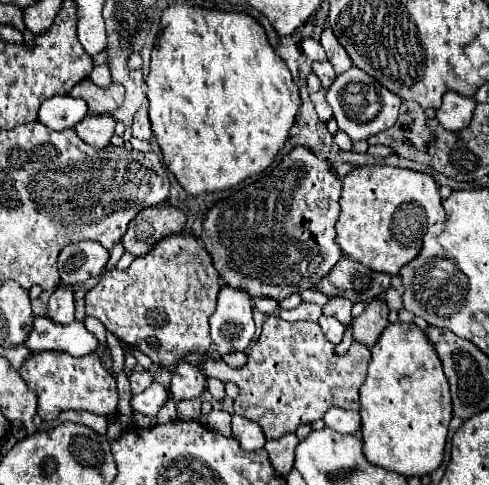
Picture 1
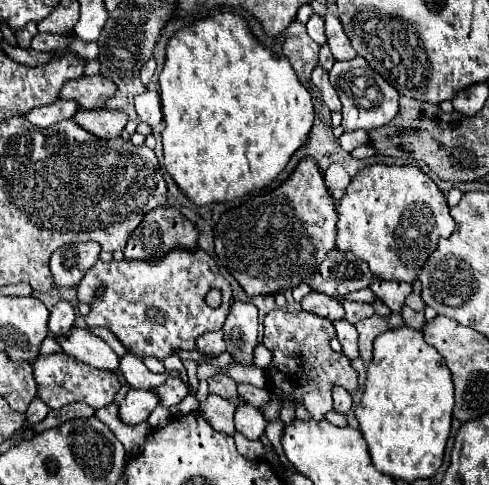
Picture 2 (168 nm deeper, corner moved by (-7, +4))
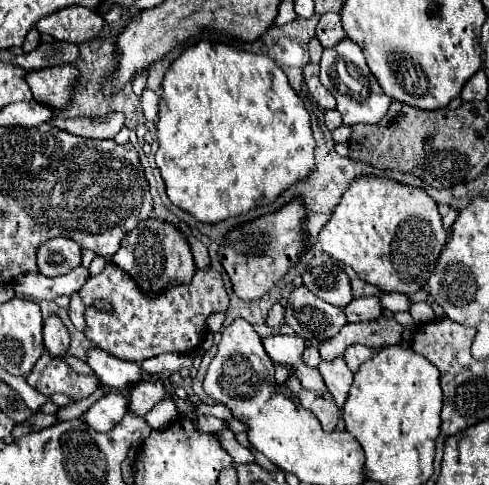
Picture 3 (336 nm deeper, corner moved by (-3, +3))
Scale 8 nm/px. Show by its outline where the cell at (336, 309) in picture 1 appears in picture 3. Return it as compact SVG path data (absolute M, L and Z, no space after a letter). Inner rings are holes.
M378 297L352 299L352 301L344 307L344 315L346 315L348 323L374 321L374 319L380 317L380 313L382 313L382 307L380 307L380 299L378 299Z

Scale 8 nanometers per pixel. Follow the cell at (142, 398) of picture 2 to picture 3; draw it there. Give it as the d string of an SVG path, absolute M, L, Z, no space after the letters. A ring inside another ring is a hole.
M108 393L84 413L84 421L96 431L106 433L114 429L126 413L128 413L128 399L120 393Z

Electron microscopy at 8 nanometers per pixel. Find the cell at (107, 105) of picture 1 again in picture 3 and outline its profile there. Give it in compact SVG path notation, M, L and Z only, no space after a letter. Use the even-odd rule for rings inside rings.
M58 65L30 71L26 81L38 103L64 109L64 105L68 105L68 97L72 97L72 85L80 83L80 73L76 73L74 65Z

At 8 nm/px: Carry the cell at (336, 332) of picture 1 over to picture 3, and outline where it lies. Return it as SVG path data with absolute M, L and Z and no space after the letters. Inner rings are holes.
M350 345L350 347L344 351L344 361L346 361L346 365L352 369L352 373L358 371L358 367L360 367L364 361L368 361L370 357L372 357L372 349L368 349L368 347L364 347L364 345Z

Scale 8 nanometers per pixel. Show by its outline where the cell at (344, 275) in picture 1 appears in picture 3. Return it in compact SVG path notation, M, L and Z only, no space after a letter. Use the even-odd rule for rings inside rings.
M326 263L312 267L302 275L304 285L320 299L336 305L346 307L352 301L352 287L346 271L336 263Z

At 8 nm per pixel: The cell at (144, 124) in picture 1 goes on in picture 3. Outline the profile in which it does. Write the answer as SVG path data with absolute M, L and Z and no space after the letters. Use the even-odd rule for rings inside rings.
M144 89L142 97L140 97L140 107L144 111L144 119L156 123L156 119L158 119L158 95L154 91Z

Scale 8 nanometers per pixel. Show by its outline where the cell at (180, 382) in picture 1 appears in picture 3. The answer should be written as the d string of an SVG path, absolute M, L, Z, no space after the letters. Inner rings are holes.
M140 381L130 395L130 411L136 415L146 415L156 403L164 401L166 389L162 381Z

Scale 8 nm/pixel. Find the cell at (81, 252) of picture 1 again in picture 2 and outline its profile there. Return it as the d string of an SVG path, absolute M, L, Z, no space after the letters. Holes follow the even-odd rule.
M76 242L60 246L50 258L50 272L54 284L60 288L76 286L84 278L86 270L90 270L92 264L98 260L98 254L100 246L92 242Z

